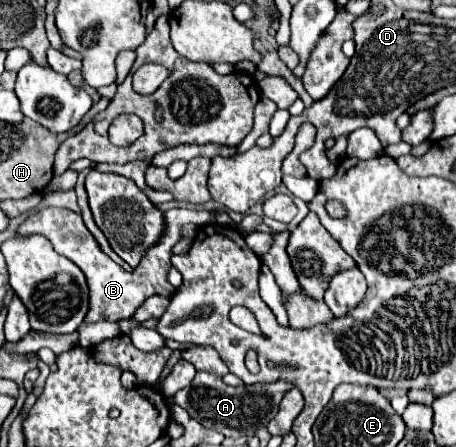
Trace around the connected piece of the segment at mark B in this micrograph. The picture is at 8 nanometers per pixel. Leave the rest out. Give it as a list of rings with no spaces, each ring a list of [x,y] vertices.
[[[46,207],[40,209],[38,213],[30,215],[18,229],[18,235],[30,235],[30,233],[42,233],[46,235],[54,249],[68,257],[72,263],[76,263],[82,273],[88,279],[90,287],[90,311],[86,315],[88,323],[98,323],[98,321],[120,321],[124,317],[132,317],[134,311],[150,297],[150,295],[164,295],[172,297],[174,287],[168,283],[168,271],[172,267],[170,255],[172,247],[180,241],[182,237],[182,227],[192,221],[200,221],[200,225],[210,223],[212,215],[208,211],[196,211],[196,209],[170,209],[164,213],[164,233],[160,235],[158,245],[152,245],[150,249],[144,251],[144,257],[140,259],[140,265],[132,271],[122,269],[118,263],[114,263],[96,243],[88,227],[84,225],[80,213],[74,213],[70,209],[56,209],[56,207]]]

